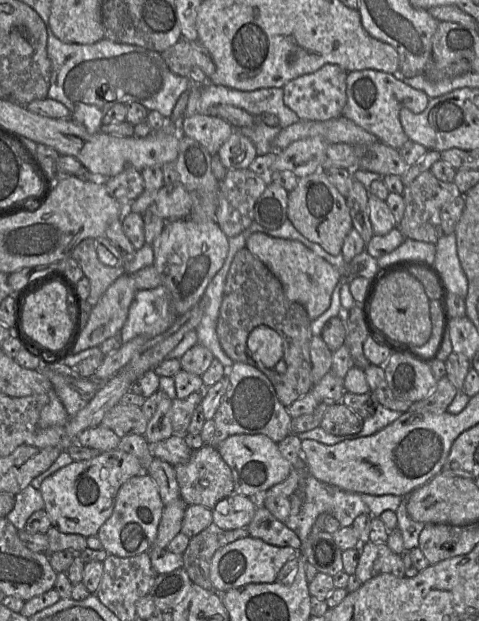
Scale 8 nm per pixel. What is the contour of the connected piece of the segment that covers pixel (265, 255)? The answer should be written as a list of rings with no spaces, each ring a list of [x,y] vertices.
[[[264,233],[251,234],[246,240],[245,247],[280,281],[286,297],[306,309],[311,321],[329,308],[332,293],[341,279],[341,274],[325,259],[299,241],[274,238]]]

